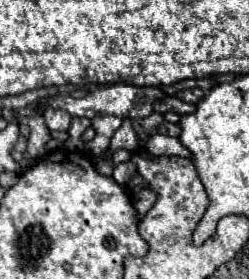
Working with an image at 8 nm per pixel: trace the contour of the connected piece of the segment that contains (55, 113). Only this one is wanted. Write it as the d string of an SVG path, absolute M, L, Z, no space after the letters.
M47 108L45 114L45 124L49 126L49 130L69 130L71 124L71 116L65 110L55 110L55 108Z

